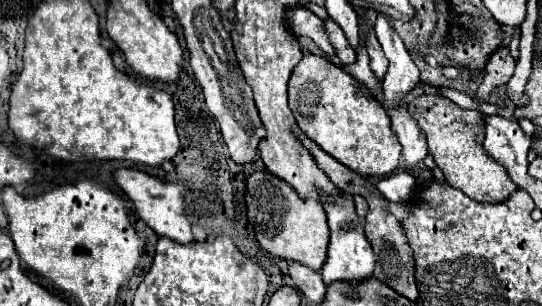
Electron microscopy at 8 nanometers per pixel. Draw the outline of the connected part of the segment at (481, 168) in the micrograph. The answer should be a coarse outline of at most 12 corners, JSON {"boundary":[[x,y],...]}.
{"boundary":[[444,96],[408,110],[452,188],[504,202],[518,186],[482,146],[482,112]]}

